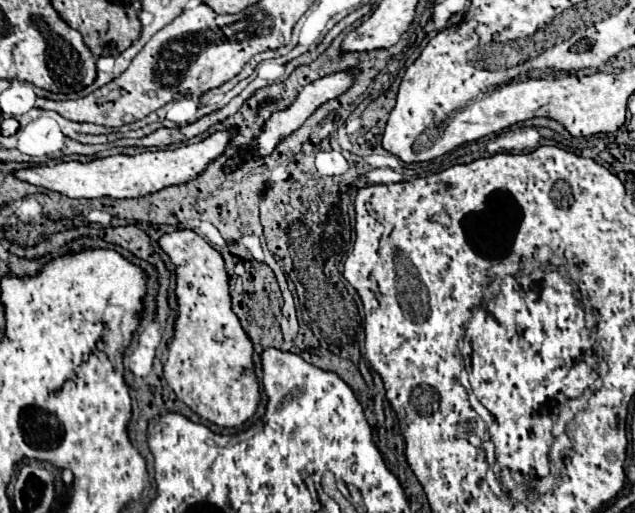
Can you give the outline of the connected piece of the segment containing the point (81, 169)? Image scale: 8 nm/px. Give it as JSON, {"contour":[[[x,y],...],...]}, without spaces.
{"contour":[[[219,131],[211,137],[207,137],[201,143],[177,147],[177,149],[159,149],[159,151],[145,151],[135,157],[129,155],[113,155],[105,159],[95,159],[89,163],[79,163],[79,161],[63,161],[55,165],[37,165],[37,167],[27,167],[17,173],[21,181],[27,181],[31,185],[67,195],[67,197],[87,197],[87,199],[99,199],[99,197],[143,197],[149,193],[155,193],[163,187],[177,185],[177,183],[187,183],[191,181],[197,173],[201,173],[215,157],[219,157],[225,149],[225,145],[231,139],[231,131]]]}

